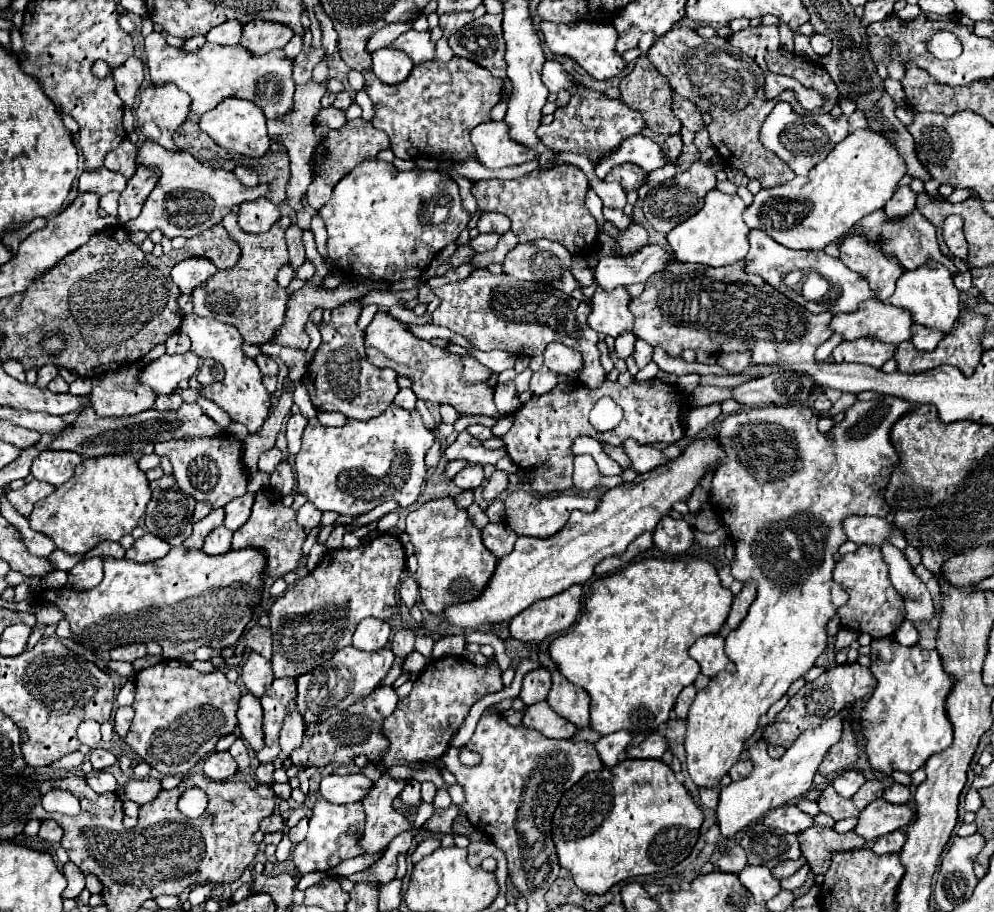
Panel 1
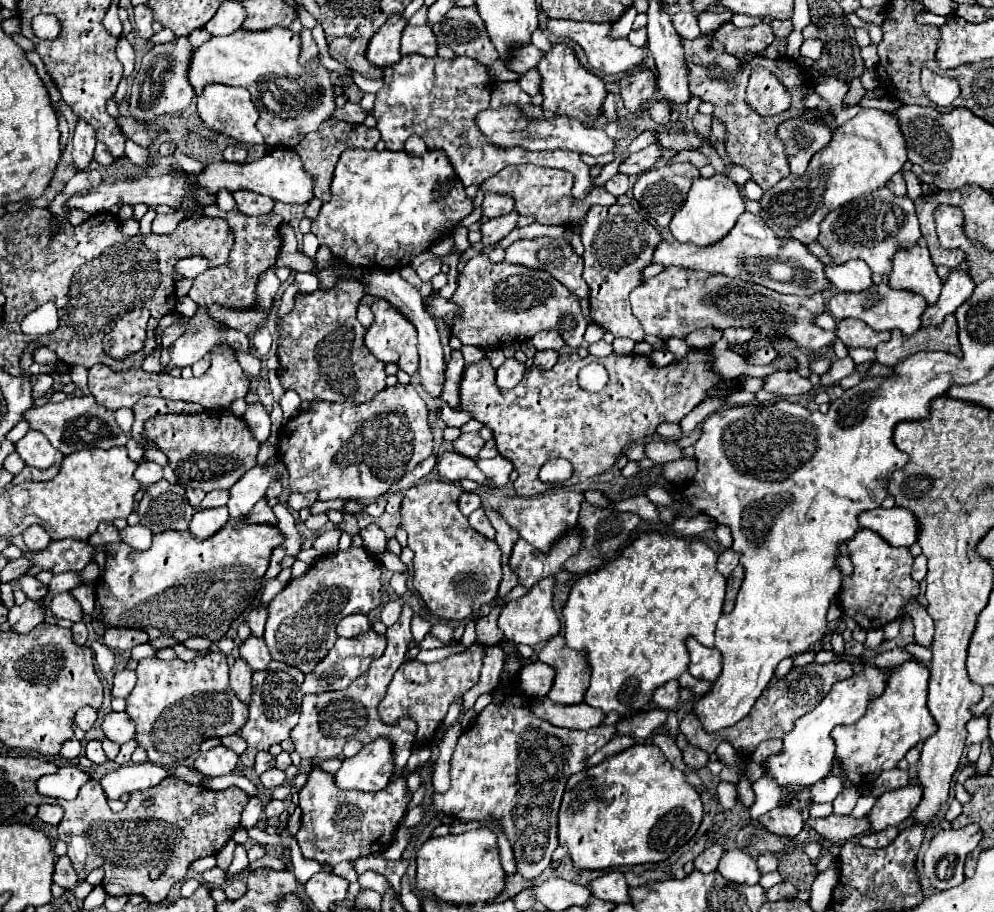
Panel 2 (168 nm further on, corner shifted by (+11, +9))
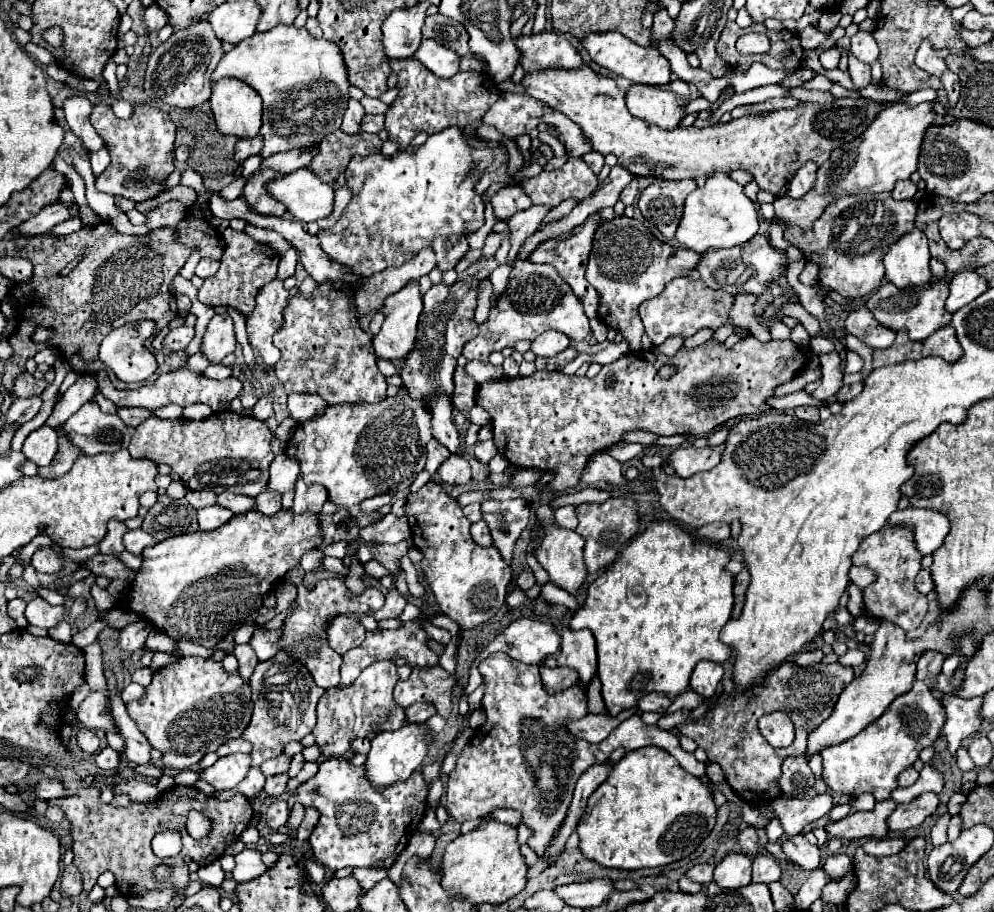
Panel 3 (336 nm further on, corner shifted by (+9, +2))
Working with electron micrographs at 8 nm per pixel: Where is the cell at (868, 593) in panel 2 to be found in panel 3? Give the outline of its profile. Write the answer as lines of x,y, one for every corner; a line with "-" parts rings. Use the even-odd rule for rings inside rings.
884,525
878,533
868,535
852,557
854,565
870,567
876,573
876,583
864,589
866,611
874,615
876,619
886,619
886,621
896,623
906,633
914,631
920,625
920,621
926,615
926,603
928,603
926,595
918,591
914,595
914,589
916,589
914,577
922,569
920,565
922,555
918,553
914,545
912,533
914,531
910,529
910,525

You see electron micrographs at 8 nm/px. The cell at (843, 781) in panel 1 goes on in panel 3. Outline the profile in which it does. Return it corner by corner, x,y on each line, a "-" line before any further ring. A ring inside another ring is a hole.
822,793
814,799
774,799
770,805
772,817
784,827
786,839
802,835
804,827
832,809
832,797

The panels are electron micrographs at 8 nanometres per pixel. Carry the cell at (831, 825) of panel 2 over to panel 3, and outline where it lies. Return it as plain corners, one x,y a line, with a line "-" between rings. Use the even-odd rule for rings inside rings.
886,799
882,803
876,803
872,811
856,811
836,823
830,823
826,831
830,837
840,837
840,839
862,839
862,837
884,839
888,835
886,821
894,809
896,803
892,799

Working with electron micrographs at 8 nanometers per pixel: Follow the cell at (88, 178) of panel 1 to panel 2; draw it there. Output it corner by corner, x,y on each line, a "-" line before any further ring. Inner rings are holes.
78,122
76,130
72,134
72,156
74,156
74,168
78,172
86,170
94,158
94,146
96,146
96,138
94,138
94,128
86,122

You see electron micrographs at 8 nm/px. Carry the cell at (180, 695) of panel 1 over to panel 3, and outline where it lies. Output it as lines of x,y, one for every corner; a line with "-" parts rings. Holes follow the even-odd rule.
182,657
176,663
156,671
152,683
148,685
146,695
140,701
126,705
128,715
134,719
138,729
146,735
154,749
162,751
162,763
172,769
190,769
194,767
208,751
216,751
228,739
242,735
252,717
252,699
250,683
242,681
240,675
230,675
220,661
202,659
202,657

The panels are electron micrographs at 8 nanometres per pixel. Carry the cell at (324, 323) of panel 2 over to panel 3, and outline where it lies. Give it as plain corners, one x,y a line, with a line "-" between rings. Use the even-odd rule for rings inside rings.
318,285
312,293
296,293
290,299
284,325
274,335
274,345
282,351
274,373
286,393
318,393
328,405
386,399
386,381
376,367
372,339
354,319
352,293
346,285

